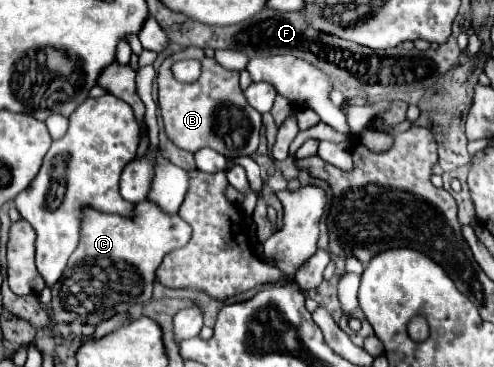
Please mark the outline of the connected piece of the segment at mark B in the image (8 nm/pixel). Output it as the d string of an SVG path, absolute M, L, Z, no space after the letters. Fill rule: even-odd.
M185 48L177 54L171 54L163 60L157 84L159 84L159 108L165 122L167 136L183 150L195 152L201 148L211 148L221 152L227 158L237 156L251 156L259 146L259 130L261 130L261 114L253 110L245 102L243 90L239 88L239 72L225 70L215 58L203 58L203 72L201 78L193 84L177 82L171 74L171 66L177 60L203 56L201 48Z

